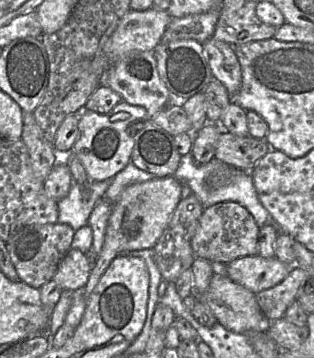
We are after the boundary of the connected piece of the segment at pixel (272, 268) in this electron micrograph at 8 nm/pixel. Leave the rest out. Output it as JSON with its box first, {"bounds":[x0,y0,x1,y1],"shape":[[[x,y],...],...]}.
{"bounds":[226,255,292,293],"shape":[[[247,255],[227,263],[226,275],[235,283],[257,293],[281,282],[292,266],[281,262],[276,257]]]}

